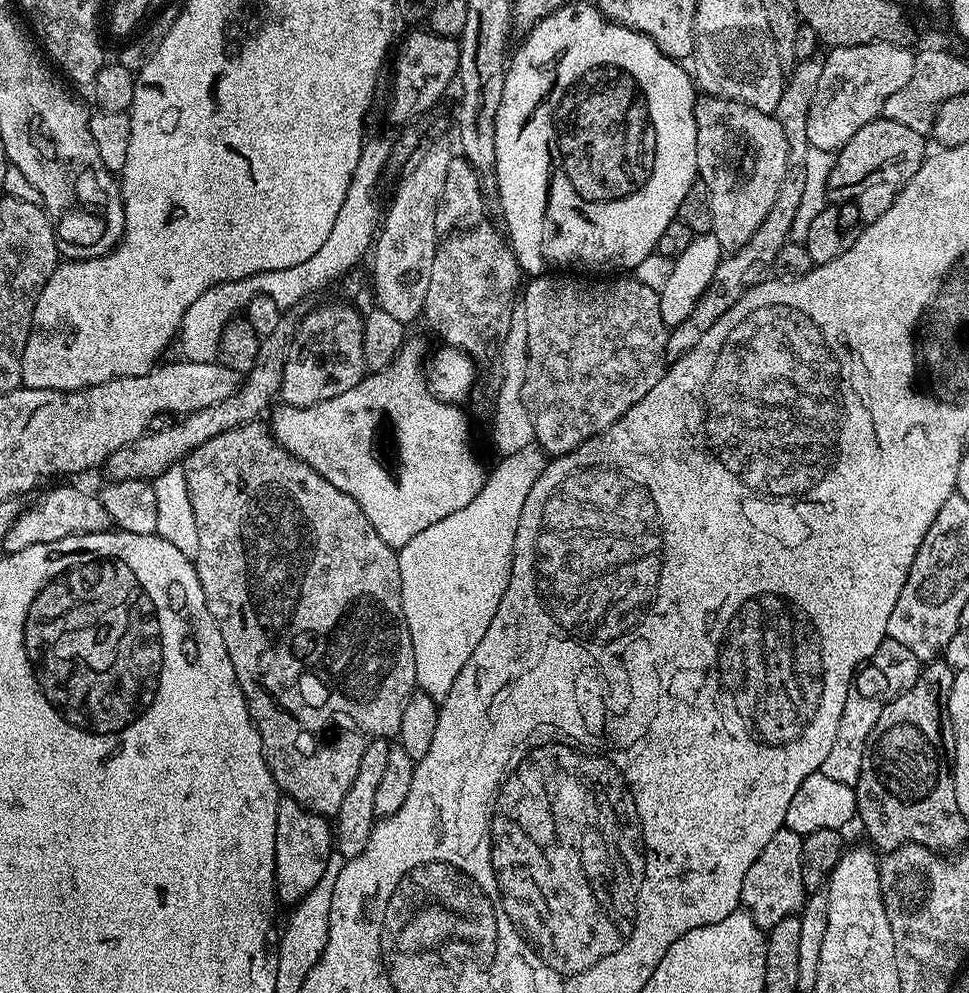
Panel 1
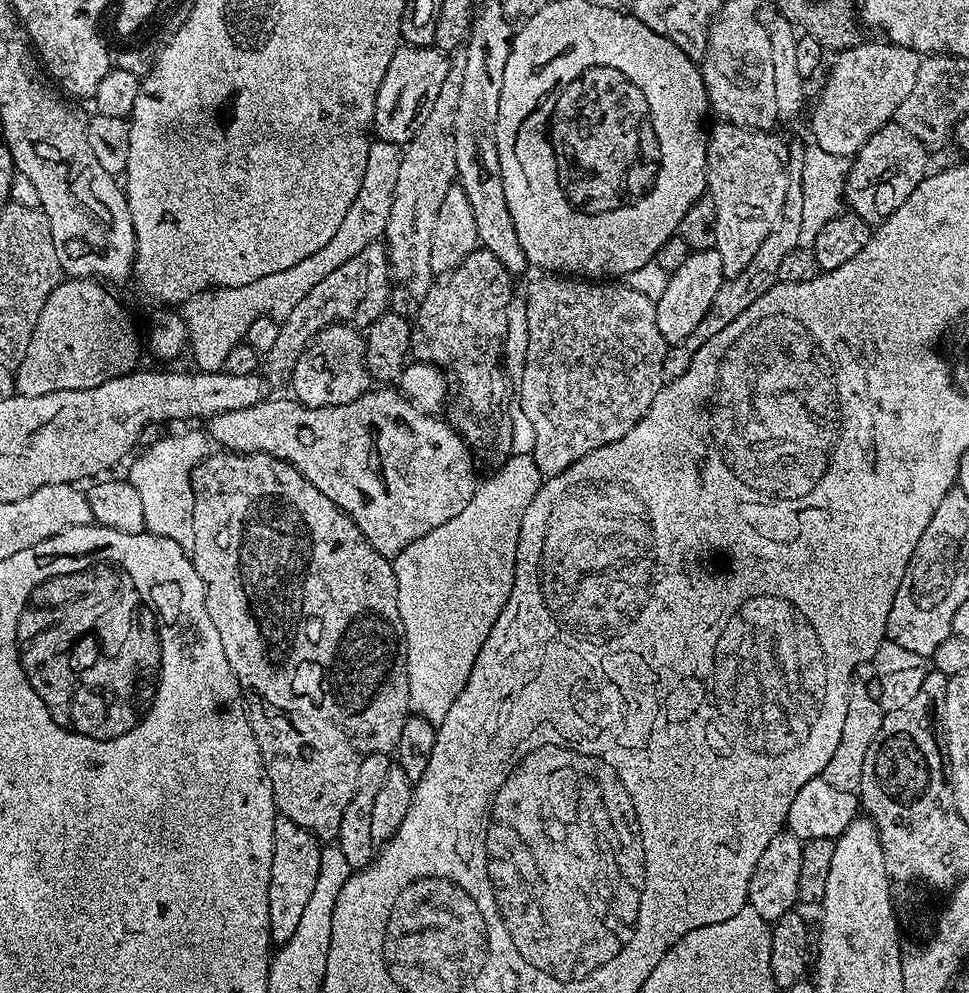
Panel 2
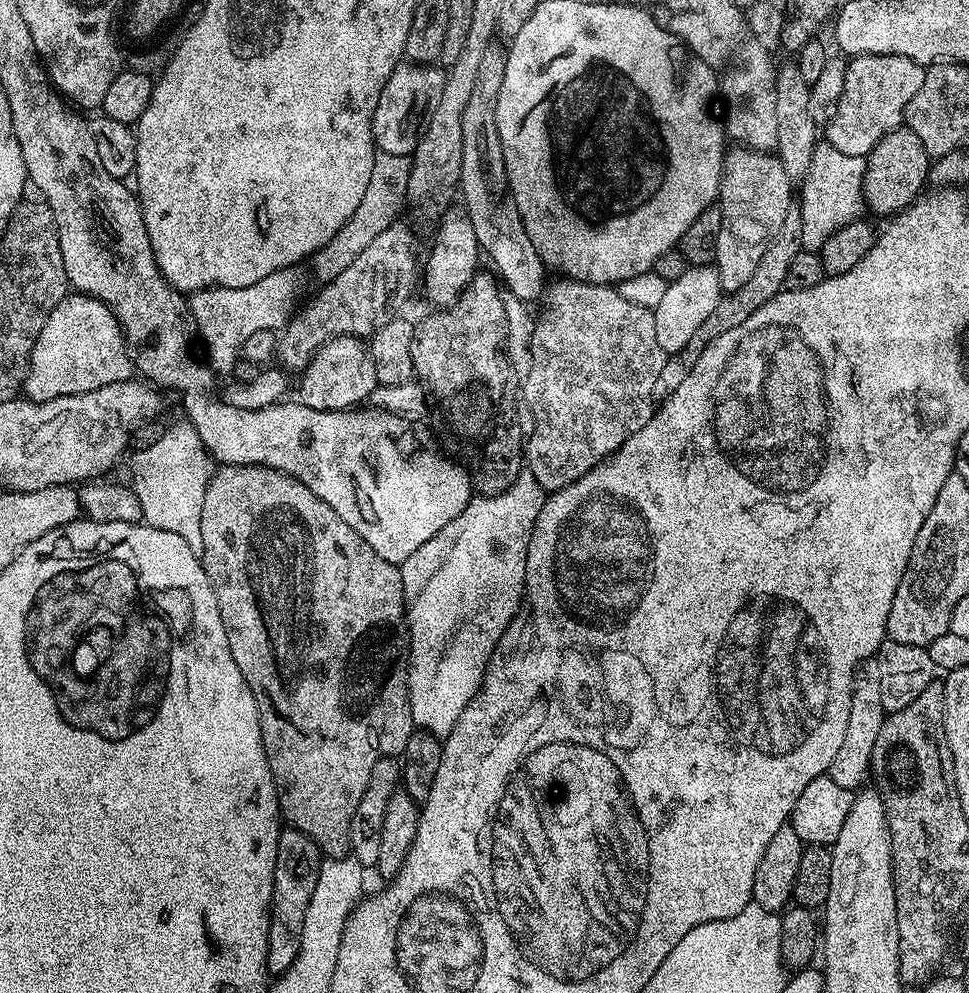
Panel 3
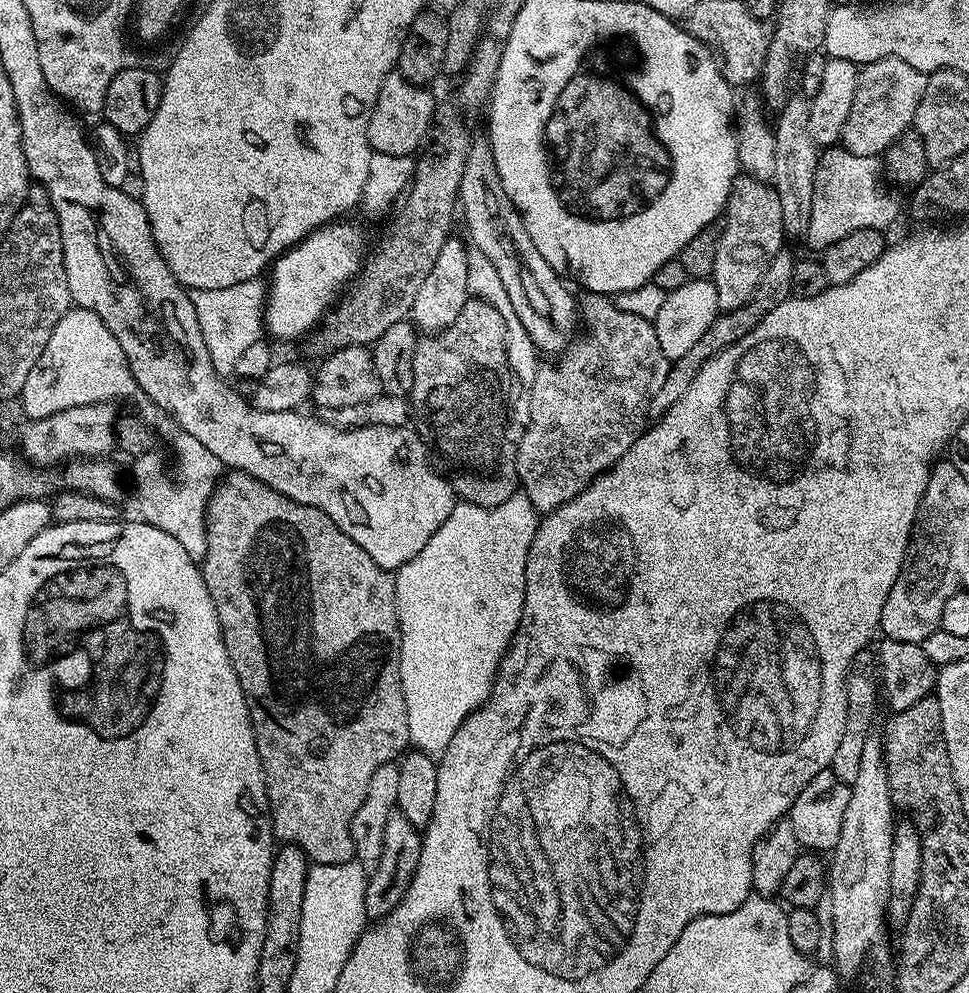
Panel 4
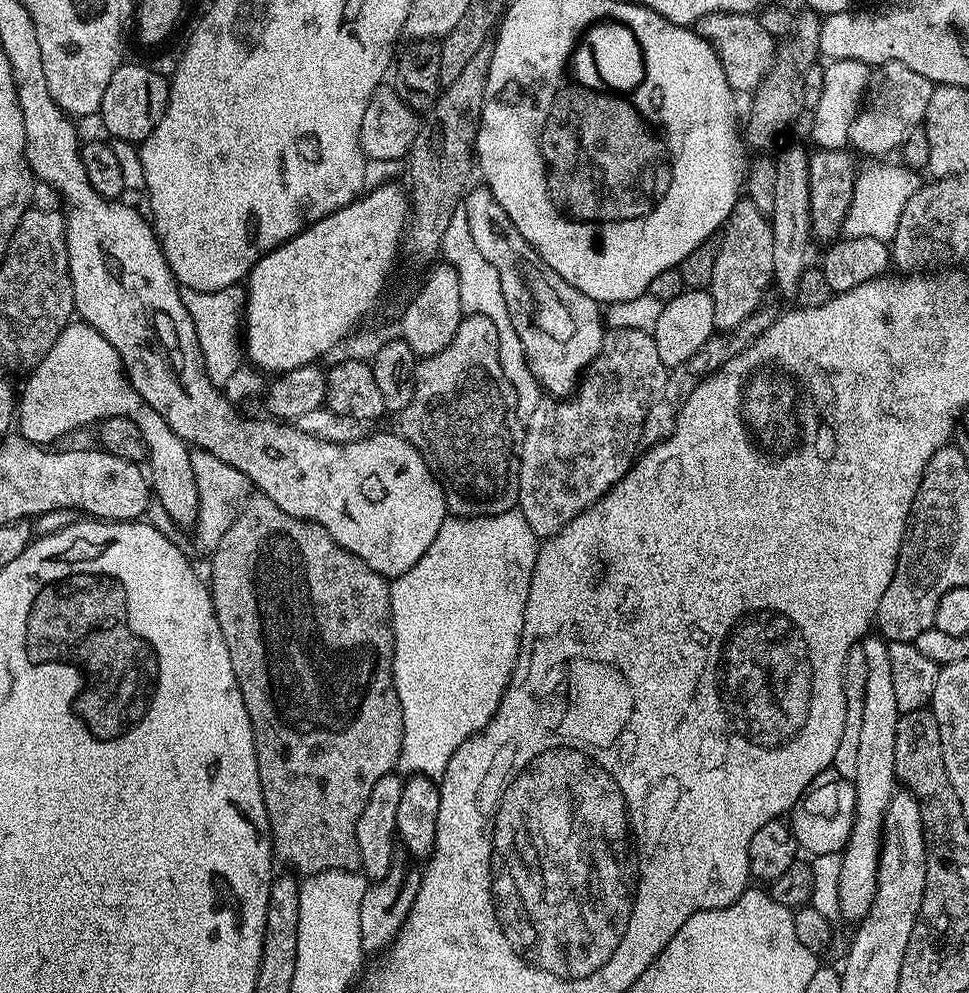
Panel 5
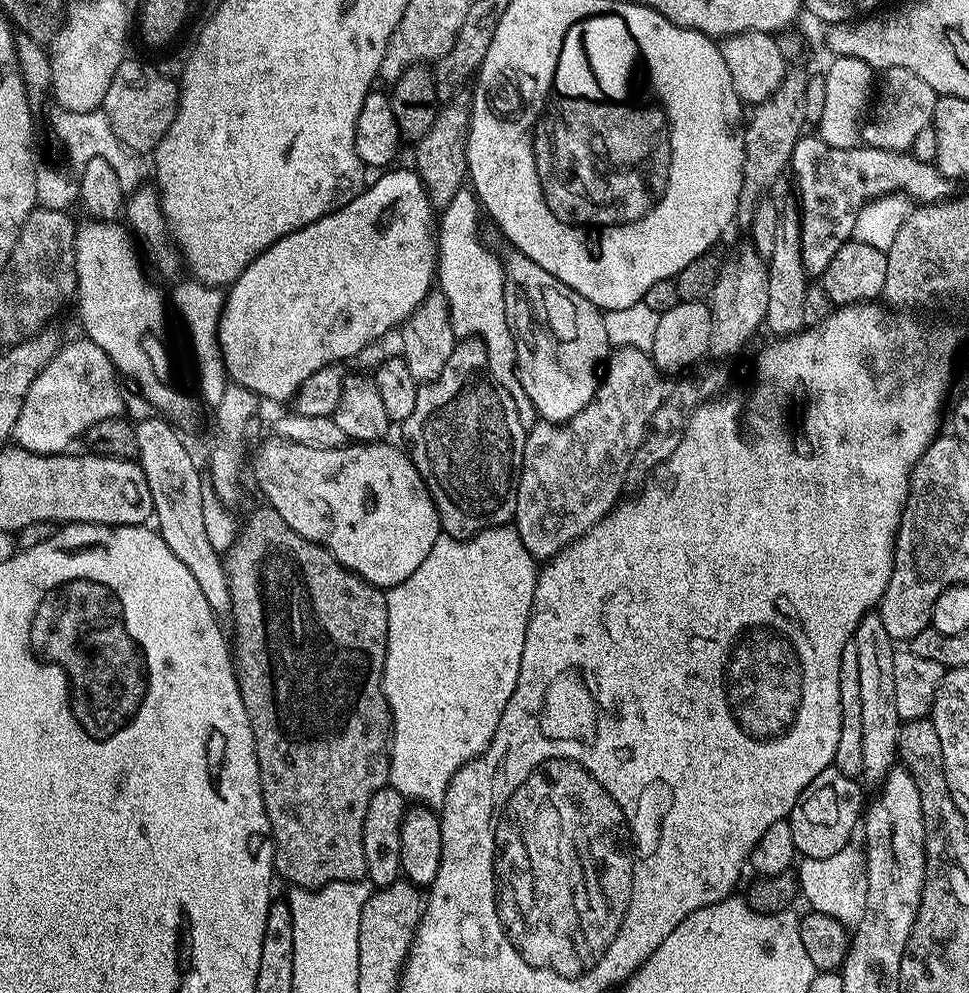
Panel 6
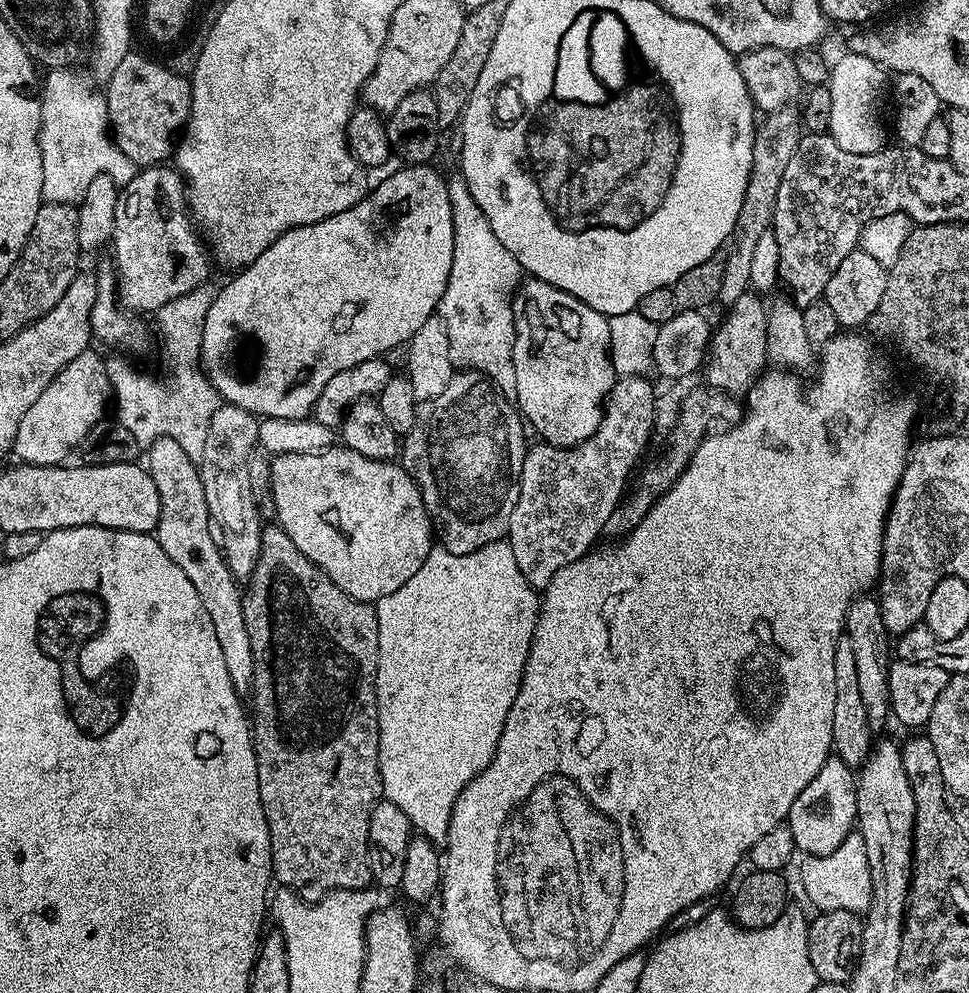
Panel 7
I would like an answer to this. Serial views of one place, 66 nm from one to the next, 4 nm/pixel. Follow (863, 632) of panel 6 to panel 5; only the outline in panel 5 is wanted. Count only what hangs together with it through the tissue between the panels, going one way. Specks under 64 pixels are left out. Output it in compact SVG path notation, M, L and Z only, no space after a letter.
M869 634L859 645L866 662L866 690L862 702L862 731L858 733L858 763L852 783L856 786L856 817L848 845L842 853L842 874L838 874L838 902L841 917L859 922L870 910L876 893L880 843L884 833L884 815L890 798L898 790L894 766L894 738L901 718L894 698L894 677L890 670L889 641Z

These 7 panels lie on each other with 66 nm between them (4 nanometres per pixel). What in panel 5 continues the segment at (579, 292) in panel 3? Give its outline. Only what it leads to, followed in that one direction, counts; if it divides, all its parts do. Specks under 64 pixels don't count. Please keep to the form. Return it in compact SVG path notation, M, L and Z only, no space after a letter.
M629 328L616 330L605 335L602 350L597 354L594 363L588 367L586 375L581 379L576 391L571 396L561 400L556 398L545 399L534 410L534 414L527 417L524 429L524 445L520 448L520 499L518 501L518 511L524 515L530 530L534 532L536 537L547 538L558 535L571 520L578 518L578 514L582 514L590 506L594 506L631 470L638 456L636 447L641 447L642 444L646 414L652 403L664 393L664 388L668 385L669 379L670 369L662 362L662 358L658 358L658 346L649 333L630 330Z

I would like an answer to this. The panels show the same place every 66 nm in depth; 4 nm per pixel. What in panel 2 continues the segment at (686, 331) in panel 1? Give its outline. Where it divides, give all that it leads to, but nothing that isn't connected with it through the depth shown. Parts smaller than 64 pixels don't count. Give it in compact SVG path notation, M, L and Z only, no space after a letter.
M791 141L788 150L786 202L782 206L782 214L778 218L774 230L766 238L766 242L762 242L762 246L758 246L758 254L754 254L750 266L746 266L746 270L742 270L742 274L725 279L718 294L714 294L714 302L710 302L710 310L706 310L706 318L702 318L702 322L698 322L698 326L694 326L694 330L688 338L671 345L664 360L676 360L676 356L680 356L680 352L684 352L684 348L688 348L688 344L692 344L692 340L696 340L696 344L706 346L706 342L710 342L710 338L714 338L714 334L718 334L718 330L724 330L730 322L734 322L734 318L738 318L738 314L742 314L742 310L746 310L746 306L750 306L758 298L762 298L762 294L766 294L766 290L770 290L773 284L777 283L778 266L782 266L782 262L786 259L786 254L790 254L790 250L800 247L798 234L802 230L802 162L805 147L805 141Z

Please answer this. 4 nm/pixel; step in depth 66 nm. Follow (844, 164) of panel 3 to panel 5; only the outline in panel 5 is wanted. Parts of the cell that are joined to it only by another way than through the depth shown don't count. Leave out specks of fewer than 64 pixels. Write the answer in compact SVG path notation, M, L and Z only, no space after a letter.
M872 162L869 168L859 169L852 201L844 219L844 236L892 241L894 230L898 230L898 218L902 218L902 210L906 210L906 202L910 202L910 198L914 198L914 194L922 187L922 180L916 177L919 175L913 169L900 162L884 163L888 162Z

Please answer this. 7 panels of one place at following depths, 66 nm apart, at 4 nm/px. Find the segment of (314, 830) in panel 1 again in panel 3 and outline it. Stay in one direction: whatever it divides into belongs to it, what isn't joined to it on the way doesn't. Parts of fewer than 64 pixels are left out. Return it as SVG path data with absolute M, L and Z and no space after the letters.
M285 827L278 838L278 850L274 862L274 886L272 887L272 913L268 927L269 973L285 972L298 956L302 940L302 922L306 922L306 906L314 894L318 882L318 870L322 853L315 842L306 838L297 828Z

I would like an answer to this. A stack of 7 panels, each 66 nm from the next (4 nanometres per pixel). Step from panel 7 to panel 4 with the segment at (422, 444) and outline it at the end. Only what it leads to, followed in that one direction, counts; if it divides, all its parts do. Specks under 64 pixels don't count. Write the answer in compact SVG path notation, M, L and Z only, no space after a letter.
M470 298L466 301L462 306L462 314L458 314L458 318L454 318L454 322L450 326L446 326L441 332L425 335L417 343L414 350L414 386L410 393L410 408L414 413L414 424L416 420L415 427L424 437L429 449L438 457L438 460L438 455L440 455L441 461L439 460L439 463L448 477L449 484L452 485L452 491L465 504L493 508L506 502L506 498L510 498L521 487L520 475L518 474L518 450L520 449L522 427L520 428L515 414L512 413L512 384L514 385L514 377L512 367L508 365L506 322L502 318L502 314L492 304L479 298Z

